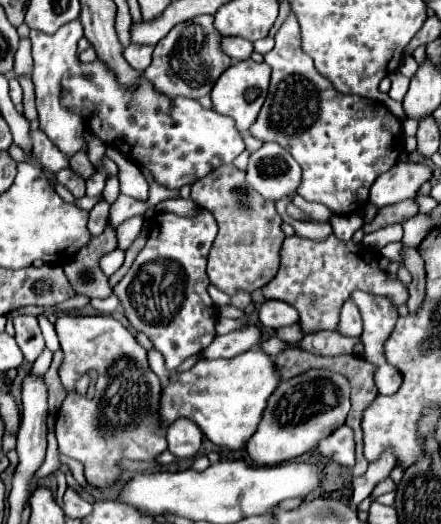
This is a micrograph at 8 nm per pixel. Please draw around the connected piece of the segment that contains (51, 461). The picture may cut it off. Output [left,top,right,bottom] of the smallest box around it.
[31,428,61,494]

